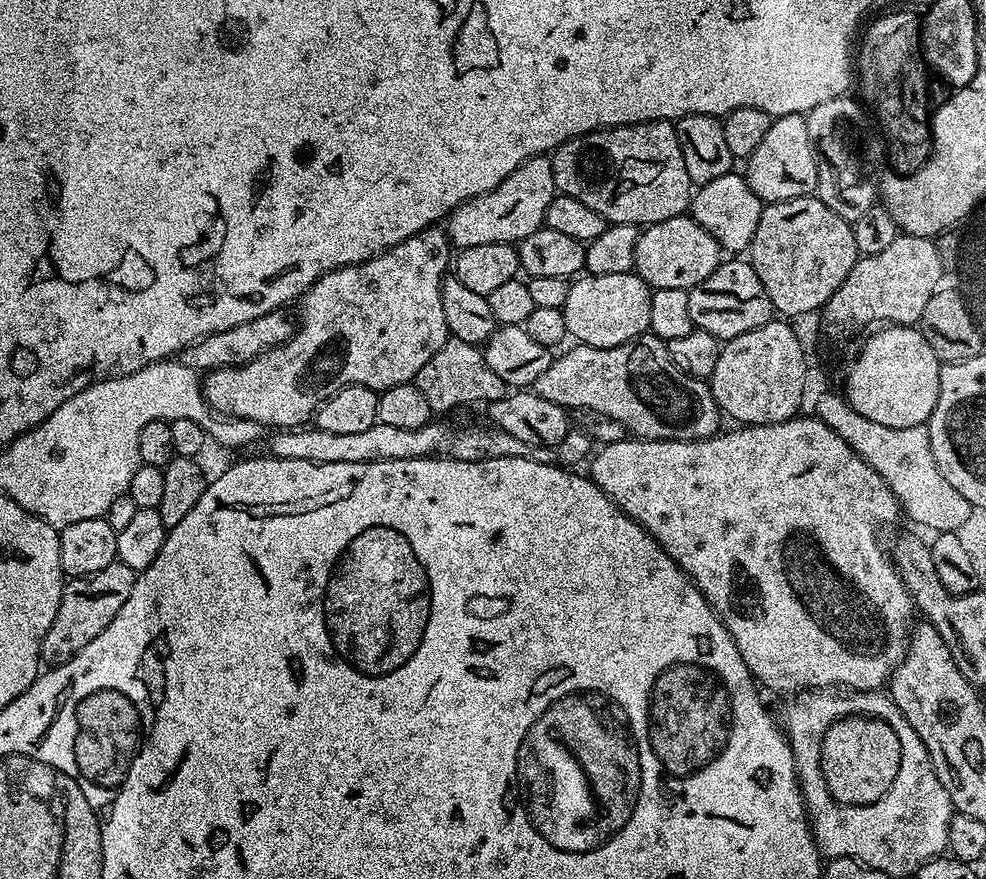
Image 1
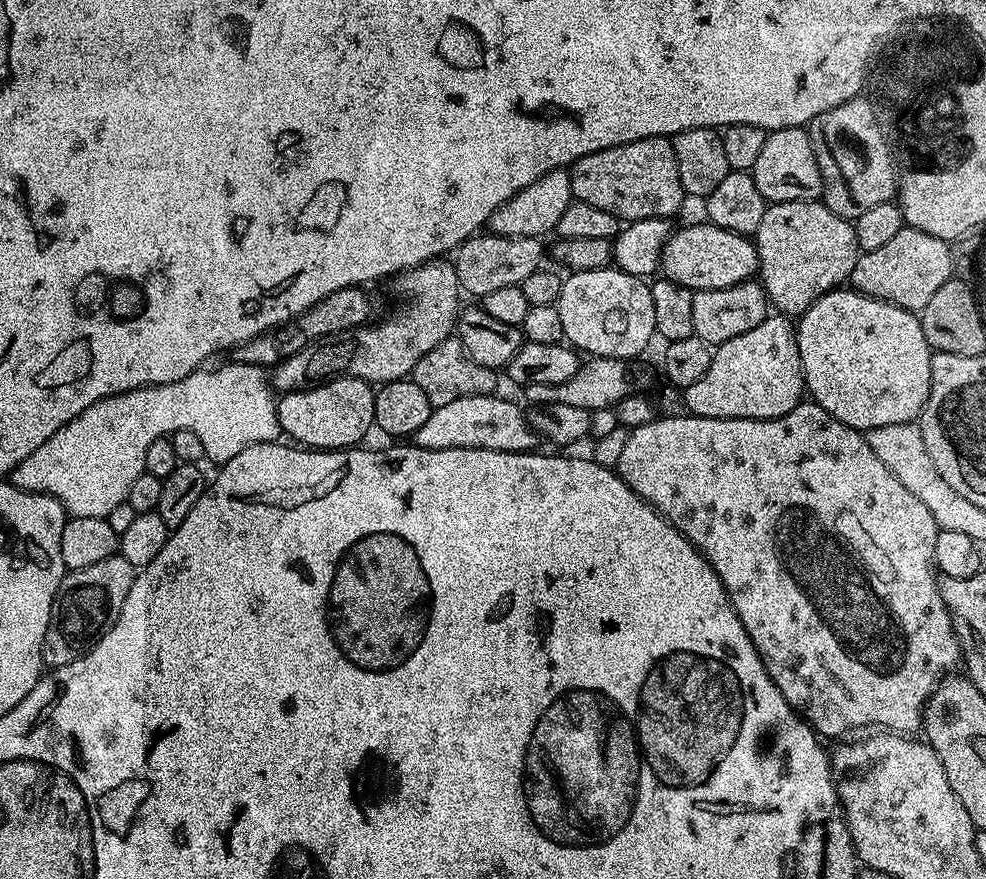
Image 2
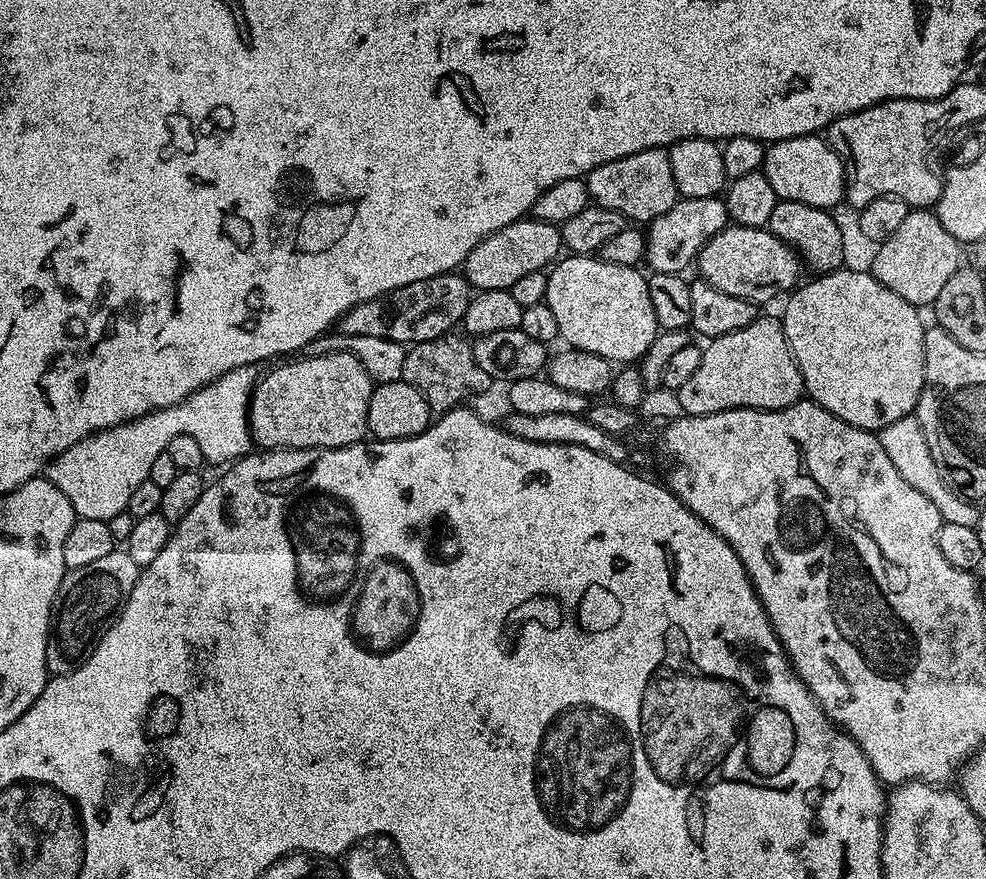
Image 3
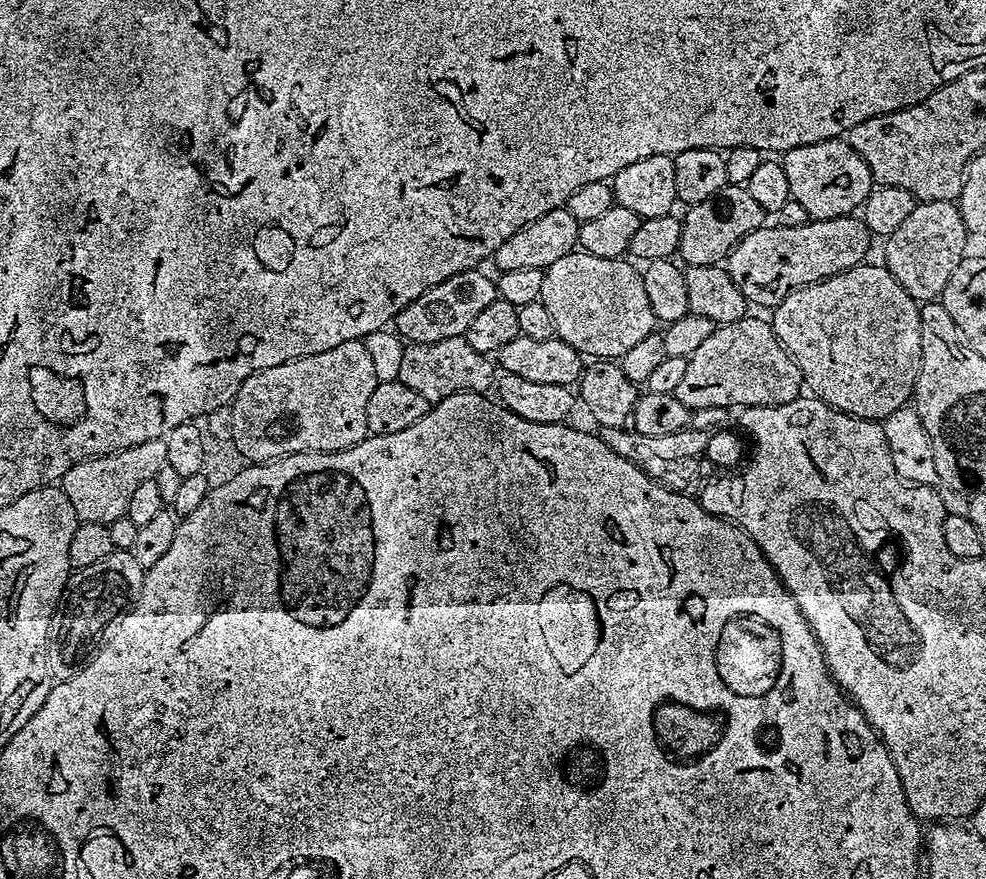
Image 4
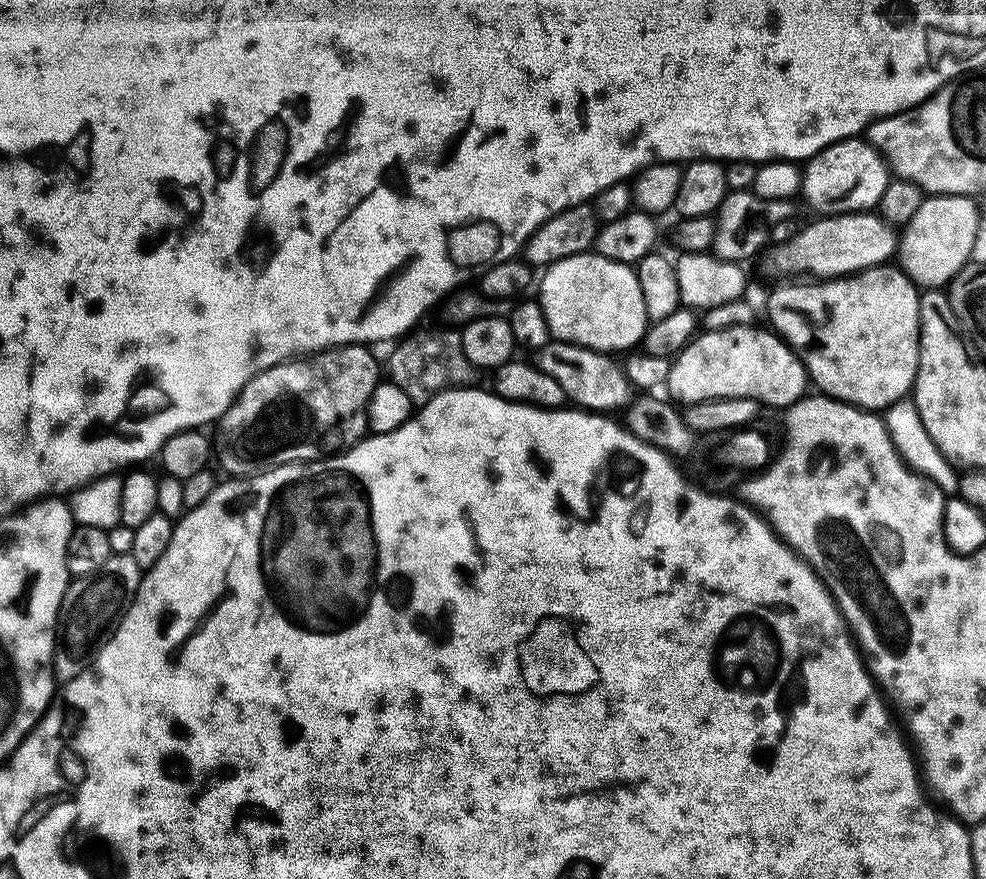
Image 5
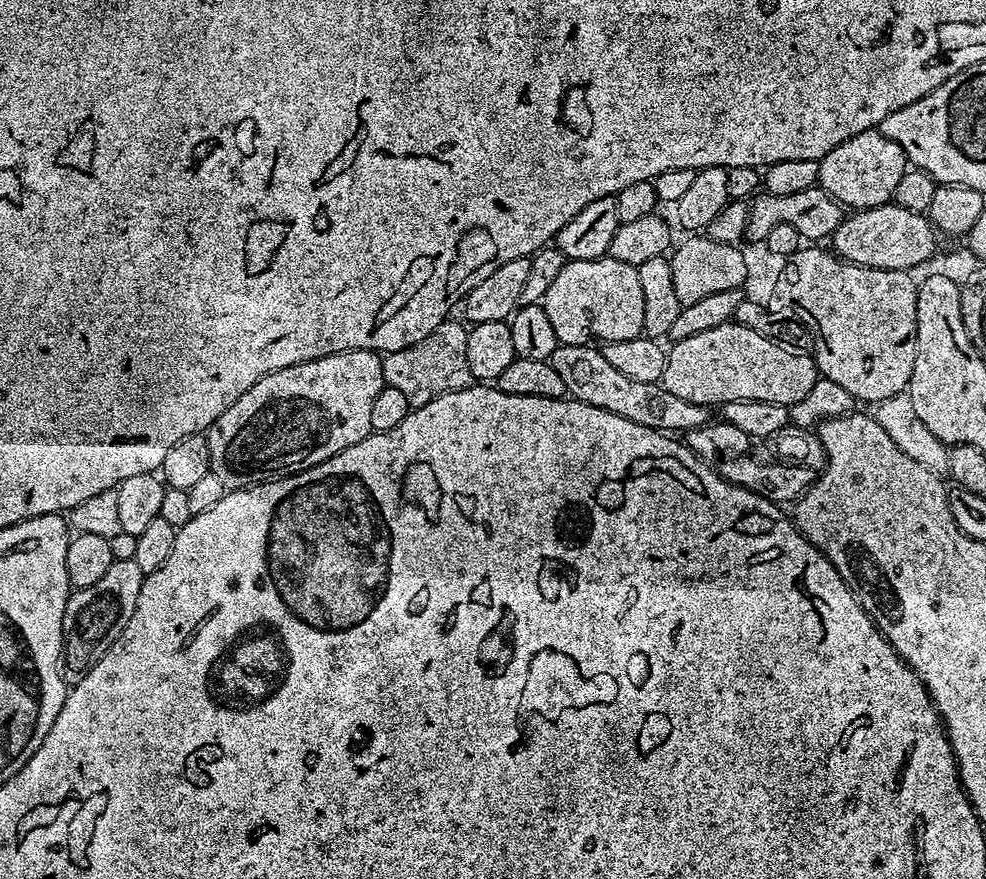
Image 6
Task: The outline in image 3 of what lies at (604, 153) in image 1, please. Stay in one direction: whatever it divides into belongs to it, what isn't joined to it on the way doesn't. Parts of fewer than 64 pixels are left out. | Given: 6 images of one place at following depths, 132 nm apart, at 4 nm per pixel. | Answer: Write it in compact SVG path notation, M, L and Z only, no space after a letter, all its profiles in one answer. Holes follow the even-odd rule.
M662 148L642 150L638 154L606 162L589 172L586 179L591 203L598 208L618 210L628 222L650 222L666 214L678 199L674 170L670 170L670 158Z

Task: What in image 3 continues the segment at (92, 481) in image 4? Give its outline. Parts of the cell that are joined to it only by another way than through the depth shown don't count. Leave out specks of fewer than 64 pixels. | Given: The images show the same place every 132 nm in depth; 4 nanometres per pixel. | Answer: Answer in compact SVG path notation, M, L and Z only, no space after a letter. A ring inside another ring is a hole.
M257 365L238 366L234 370L222 374L217 380L212 380L204 388L198 389L174 406L166 406L162 410L139 416L138 419L125 424L119 424L101 432L93 432L91 436L82 438L62 455L56 457L46 469L46 478L51 484L58 486L58 490L62 490L62 494L66 494L66 498L70 498L70 506L76 511L79 519L108 521L128 510L130 494L134 494L134 490L138 490L138 486L142 486L142 482L148 480L154 458L158 458L158 454L165 452L170 446L170 441L178 438L178 434L190 434L190 438L194 438L194 442L198 442L204 459L209 465L231 465L241 456L249 455L254 444L252 430L248 426L248 407L252 401L252 391L256 389L257 379Z

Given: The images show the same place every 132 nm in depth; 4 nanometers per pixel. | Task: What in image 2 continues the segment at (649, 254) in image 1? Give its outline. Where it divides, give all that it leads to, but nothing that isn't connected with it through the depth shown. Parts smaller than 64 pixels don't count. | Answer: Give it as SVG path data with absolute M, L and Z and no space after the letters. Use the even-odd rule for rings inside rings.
M711 222L703 223L688 224L669 235L660 255L663 275L693 292L722 290L753 279L760 270L760 255L755 243L747 236L740 236Z

